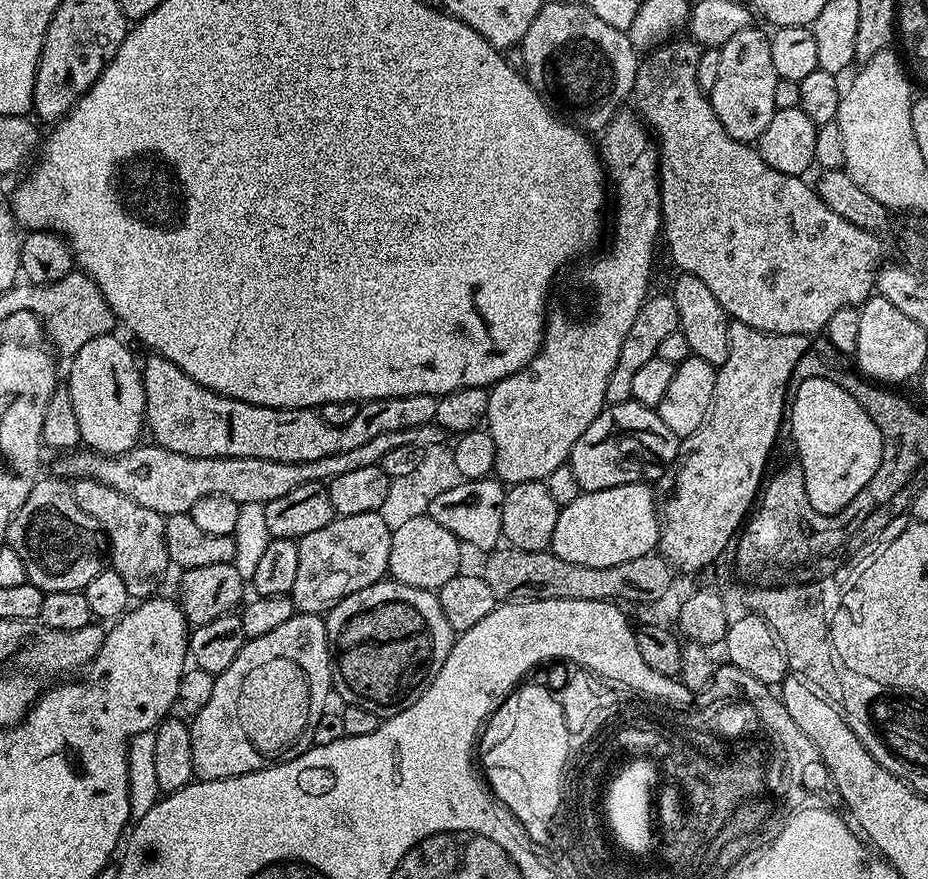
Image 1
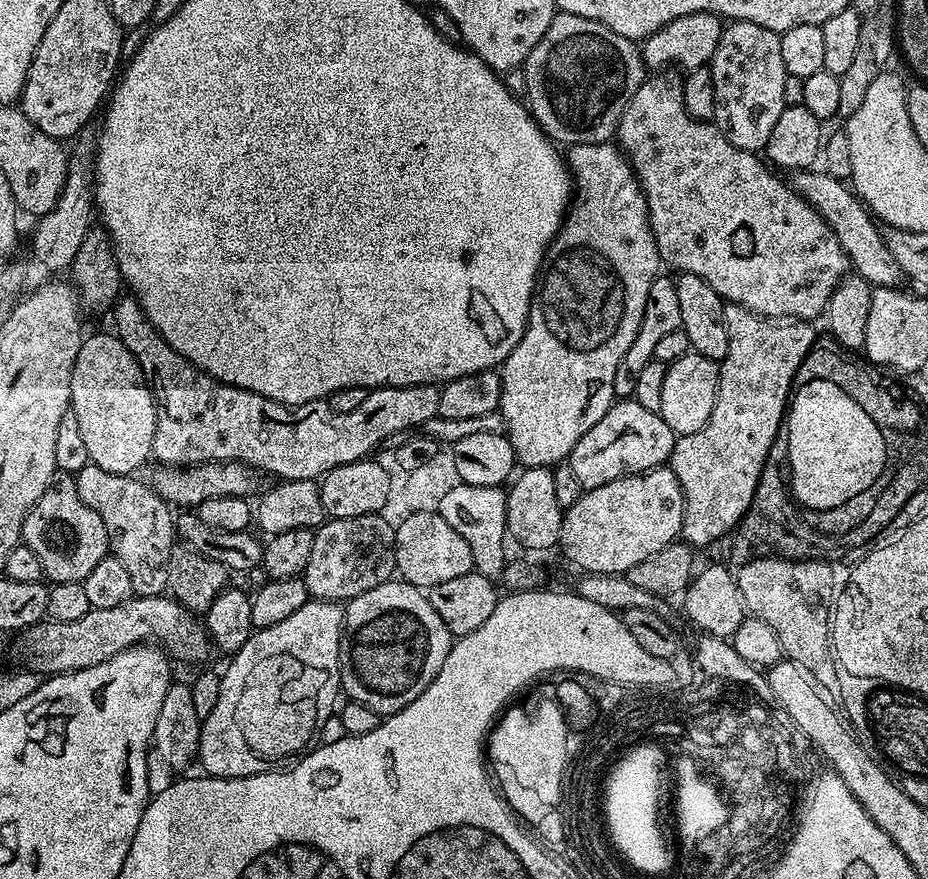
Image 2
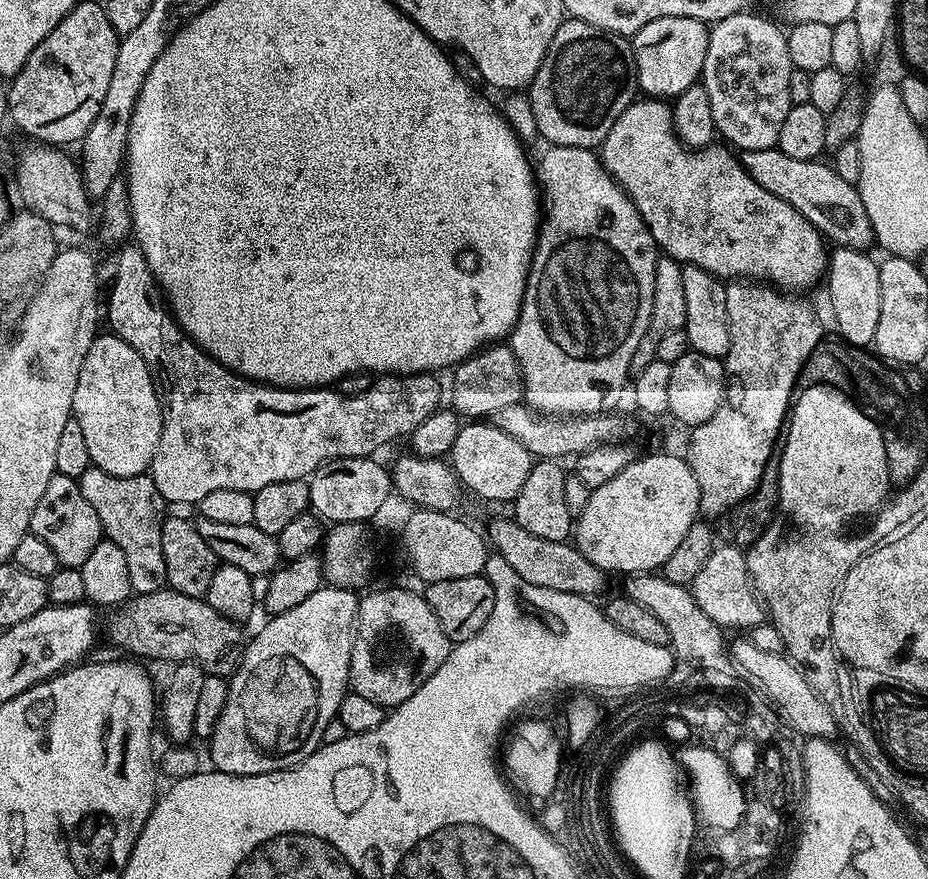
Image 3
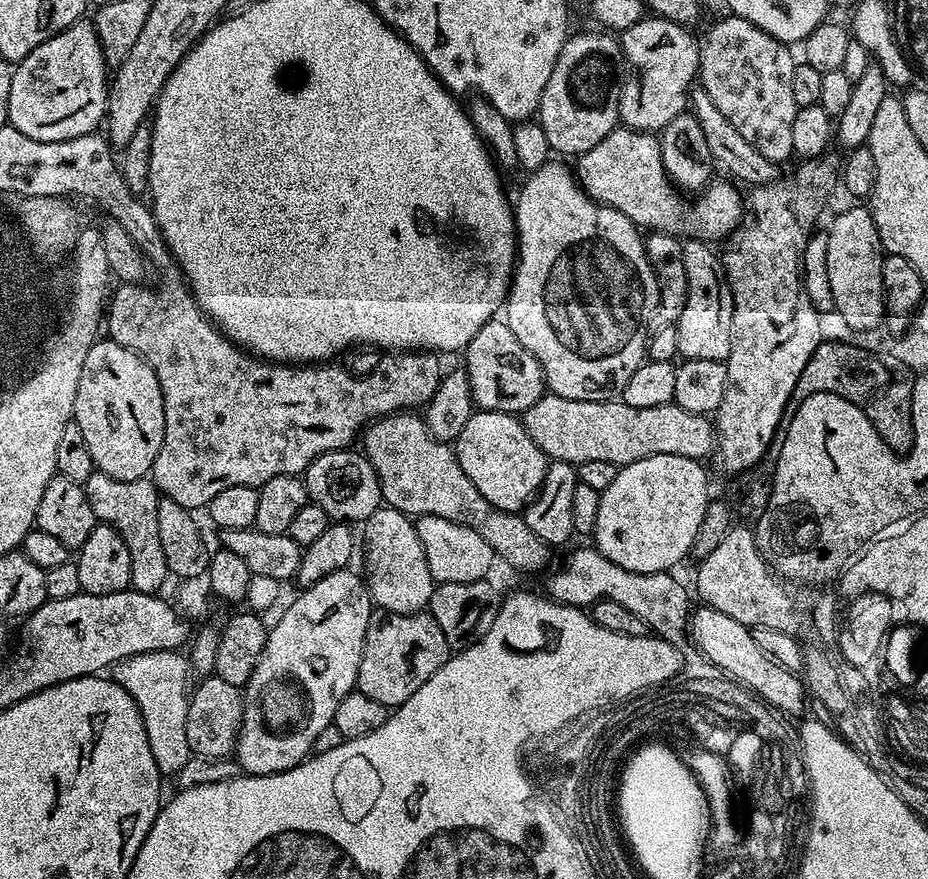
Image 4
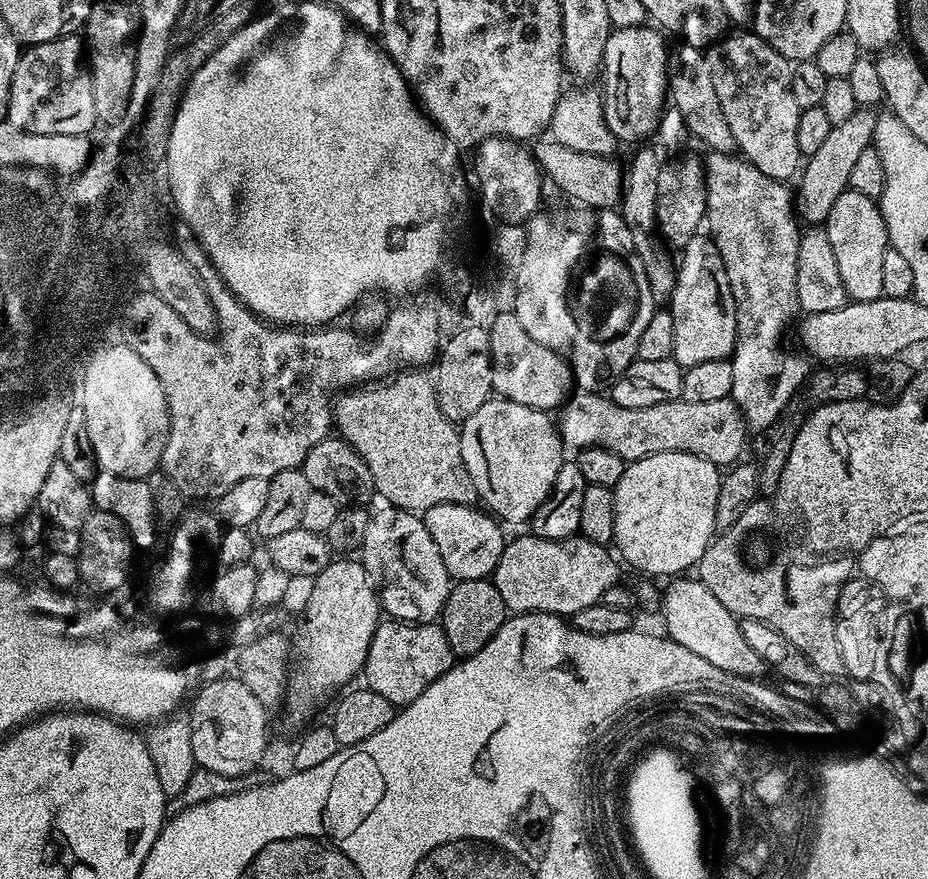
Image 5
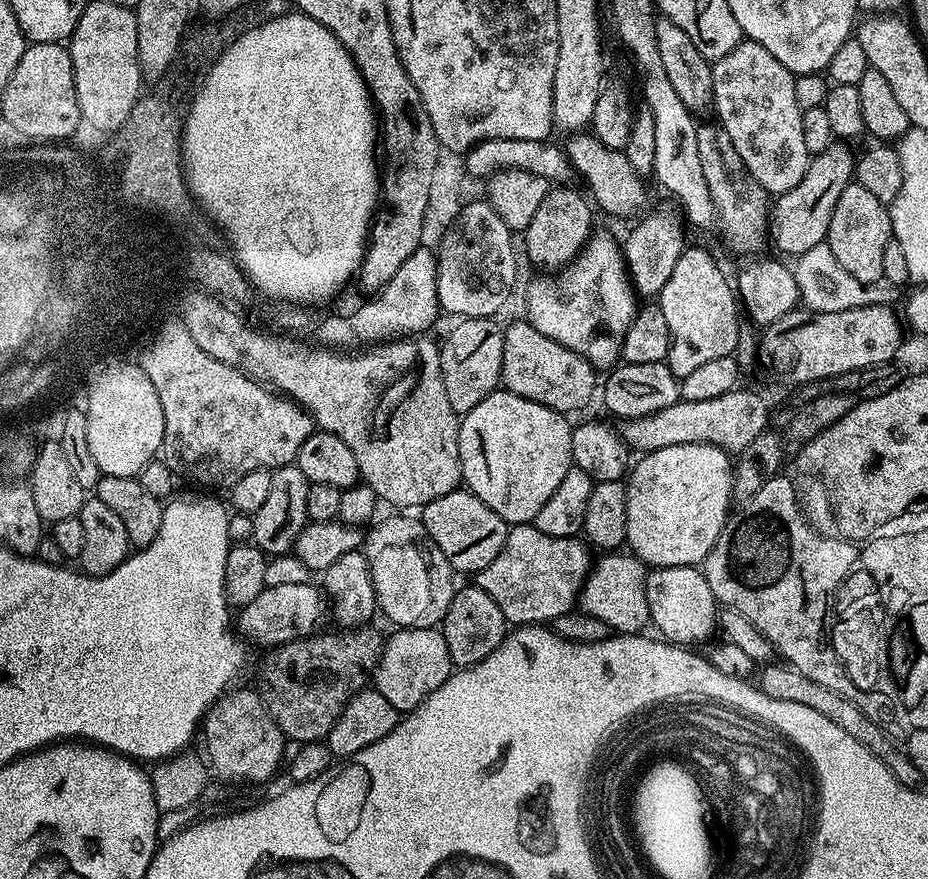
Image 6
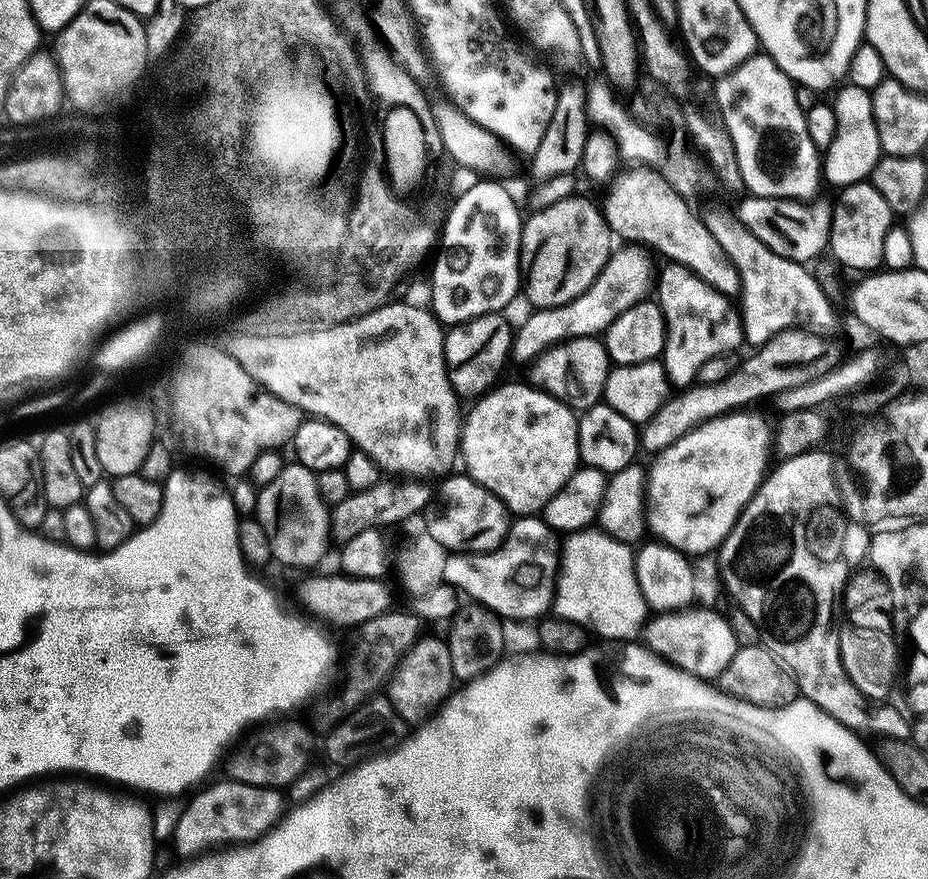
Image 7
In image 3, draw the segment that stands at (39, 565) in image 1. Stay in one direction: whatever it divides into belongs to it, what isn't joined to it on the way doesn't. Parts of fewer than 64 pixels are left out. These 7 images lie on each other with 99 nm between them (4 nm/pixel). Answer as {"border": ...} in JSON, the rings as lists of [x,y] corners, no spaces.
{"border":[[[59,474],[50,478],[50,486],[46,486],[42,498],[38,498],[38,506],[34,506],[31,535],[42,538],[50,550],[65,568],[79,568],[94,554],[95,547],[104,536],[104,528],[100,524],[98,514],[94,514],[94,506],[82,498],[82,490],[74,478],[66,478]]]}

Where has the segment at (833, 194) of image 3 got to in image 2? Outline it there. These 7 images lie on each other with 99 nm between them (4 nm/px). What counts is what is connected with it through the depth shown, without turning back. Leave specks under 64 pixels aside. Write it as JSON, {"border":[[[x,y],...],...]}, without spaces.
{"border":[[[800,170],[793,176],[796,177],[791,177],[792,187],[828,223],[830,230],[834,230],[842,250],[848,255],[851,271],[873,288],[896,288],[899,280],[902,280],[898,262],[894,262],[884,241],[883,231],[855,191],[845,181],[834,178],[823,170]]]}

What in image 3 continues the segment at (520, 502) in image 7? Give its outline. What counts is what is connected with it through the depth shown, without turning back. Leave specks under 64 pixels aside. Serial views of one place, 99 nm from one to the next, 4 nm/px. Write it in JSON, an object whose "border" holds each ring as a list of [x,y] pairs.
{"border":[[[468,422],[461,427],[458,438],[454,438],[450,463],[452,471],[467,491],[469,488],[474,495],[484,500],[512,502],[526,482],[526,474],[530,474],[534,457],[526,446],[491,422]]]}

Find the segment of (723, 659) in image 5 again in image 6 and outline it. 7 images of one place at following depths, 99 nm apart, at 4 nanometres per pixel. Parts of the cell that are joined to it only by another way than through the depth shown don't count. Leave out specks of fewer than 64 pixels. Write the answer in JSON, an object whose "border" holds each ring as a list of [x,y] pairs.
{"border":[[[699,567],[652,568],[645,578],[645,590],[651,627],[656,627],[663,639],[681,646],[696,646],[699,640],[717,631],[718,601]]]}

